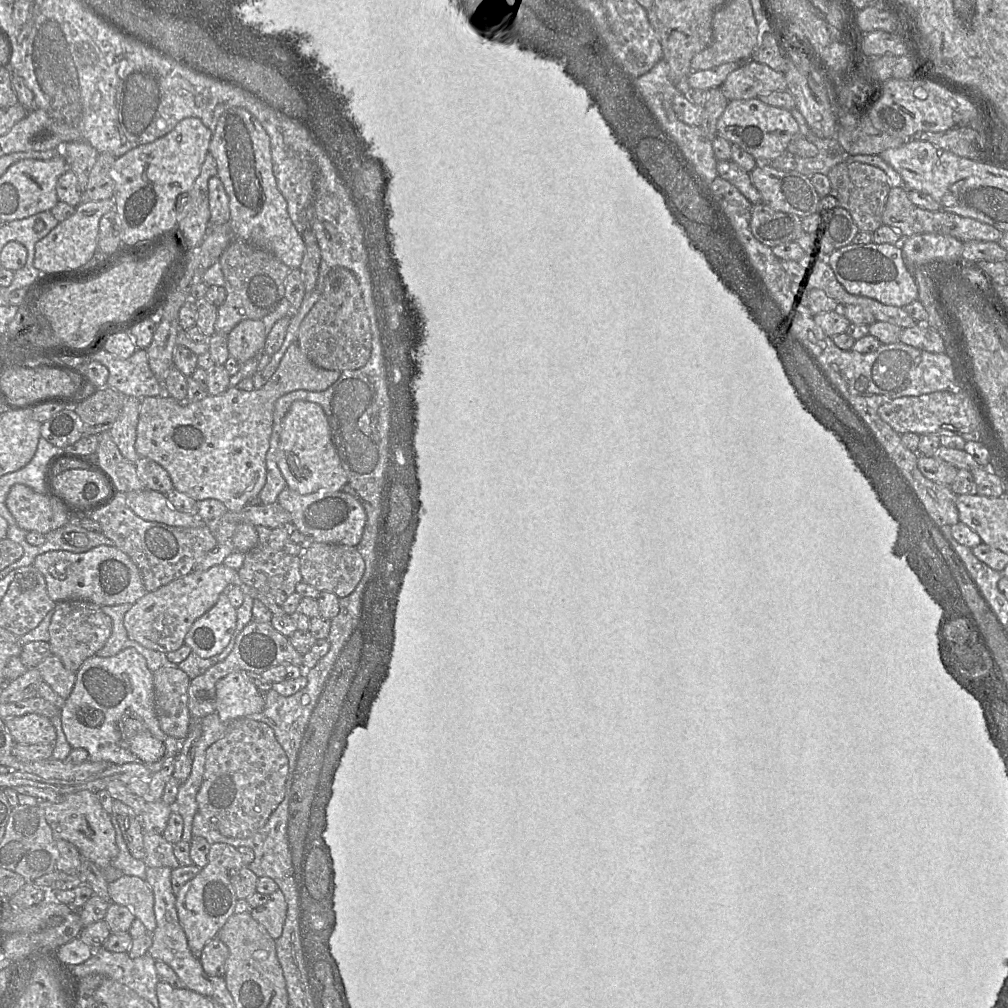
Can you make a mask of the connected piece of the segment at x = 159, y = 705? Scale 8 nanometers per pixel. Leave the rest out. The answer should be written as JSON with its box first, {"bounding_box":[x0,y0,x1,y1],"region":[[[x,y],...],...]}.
{"bounding_box":[154,667,194,740],"region":[[[161,667],[154,673],[155,712],[161,730],[184,740],[194,719],[188,709],[188,689],[191,678],[179,668]]]}

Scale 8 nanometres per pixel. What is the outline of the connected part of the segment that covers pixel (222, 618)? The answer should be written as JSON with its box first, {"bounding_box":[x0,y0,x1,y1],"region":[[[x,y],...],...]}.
{"bounding_box":[184,587,237,658],"region":[[[227,587],[215,605],[192,624],[184,639],[184,644],[202,658],[220,654],[235,631],[237,609],[229,600],[228,590]]]}

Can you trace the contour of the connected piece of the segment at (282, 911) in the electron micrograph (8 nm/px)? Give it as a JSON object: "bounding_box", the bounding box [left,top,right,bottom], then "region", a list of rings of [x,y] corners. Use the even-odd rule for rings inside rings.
{"bounding_box":[250,889,287,939],"region":[[[280,889],[269,895],[268,901],[250,911],[251,916],[259,922],[273,939],[278,939],[286,919],[287,904]]]}

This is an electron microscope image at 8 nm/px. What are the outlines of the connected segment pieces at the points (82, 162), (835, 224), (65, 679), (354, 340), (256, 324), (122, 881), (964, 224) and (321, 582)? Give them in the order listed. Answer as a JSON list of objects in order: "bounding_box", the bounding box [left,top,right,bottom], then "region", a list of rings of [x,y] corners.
[{"bounding_box":[59,141,98,202],"region":[[[74,141],[62,143],[59,154],[65,158],[69,168],[78,178],[81,202],[90,201],[86,197],[86,186],[89,174],[97,160],[98,151],[86,141]]]},{"bounding_box":[819,206,859,249],"region":[[[840,206],[821,212],[819,230],[831,239],[836,249],[852,244],[859,232],[850,213]]]},{"bounding_box":[37,654,76,699],"region":[[[51,654],[37,667],[44,682],[46,682],[59,696],[67,699],[76,681],[76,672],[70,671],[61,660]]]},{"bounding_box":[298,266,371,371],"region":[[[337,266],[326,277],[323,292],[301,322],[298,344],[316,366],[335,371],[356,370],[364,366],[371,354],[371,330],[355,275]]]},{"bounding_box":[228,319,267,364],"region":[[[247,319],[237,324],[228,334],[228,350],[240,364],[261,354],[267,339],[262,320]]]},{"bounding_box":[108,875,156,934],"region":[[[123,875],[109,883],[108,892],[112,903],[125,906],[139,919],[147,933],[152,934],[156,928],[154,914],[154,896],[145,880],[136,876]]]},{"bounding_box":[882,188,1003,243],"region":[[[891,188],[882,214],[882,223],[898,231],[902,237],[932,233],[952,236],[964,243],[968,241],[998,242],[1003,235],[1003,231],[973,218],[943,210],[928,211],[920,208],[909,199],[906,188]]]},{"bounding_box":[300,542,364,598],"region":[[[313,542],[300,556],[300,573],[302,581],[319,592],[334,593],[338,598],[350,594],[364,572],[364,561],[356,546]]]}]

